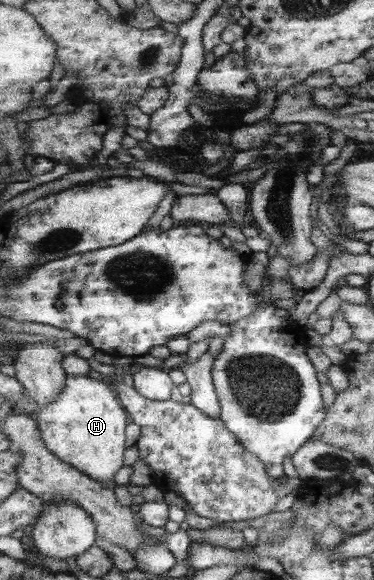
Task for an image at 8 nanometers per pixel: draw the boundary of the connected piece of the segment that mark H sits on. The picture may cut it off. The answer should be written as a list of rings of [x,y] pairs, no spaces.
[[[69,374],[60,397],[39,410],[37,419],[47,448],[101,485],[113,483],[117,472],[126,464],[125,430],[131,418],[106,379],[97,381],[88,375]]]

